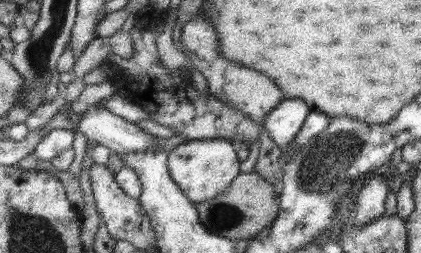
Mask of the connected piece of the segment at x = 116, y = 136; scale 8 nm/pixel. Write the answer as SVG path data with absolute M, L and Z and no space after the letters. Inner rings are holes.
M92 106L72 119L73 131L82 133L88 141L106 146L116 154L157 150L156 139L135 123L126 122L104 106Z

